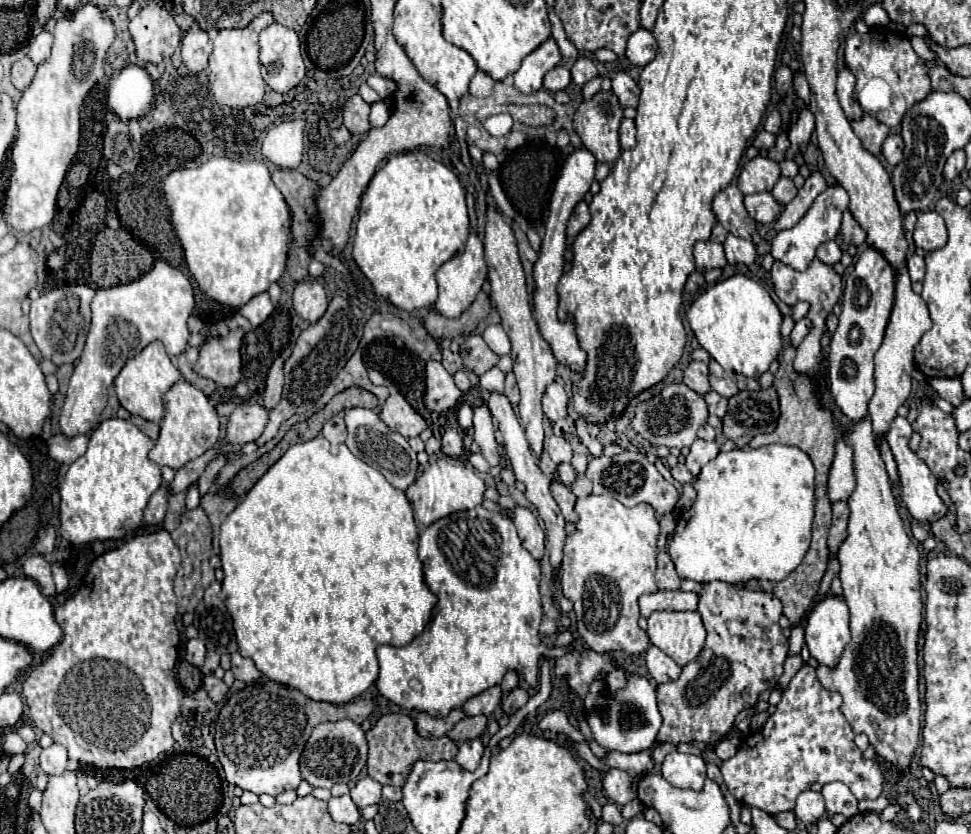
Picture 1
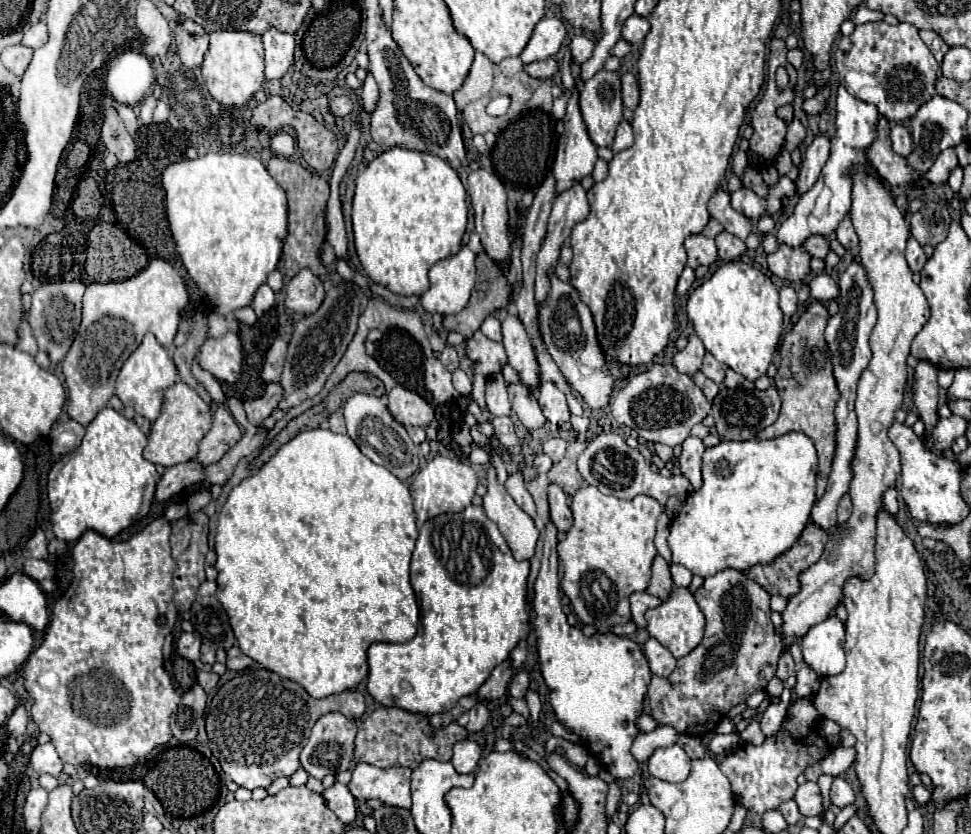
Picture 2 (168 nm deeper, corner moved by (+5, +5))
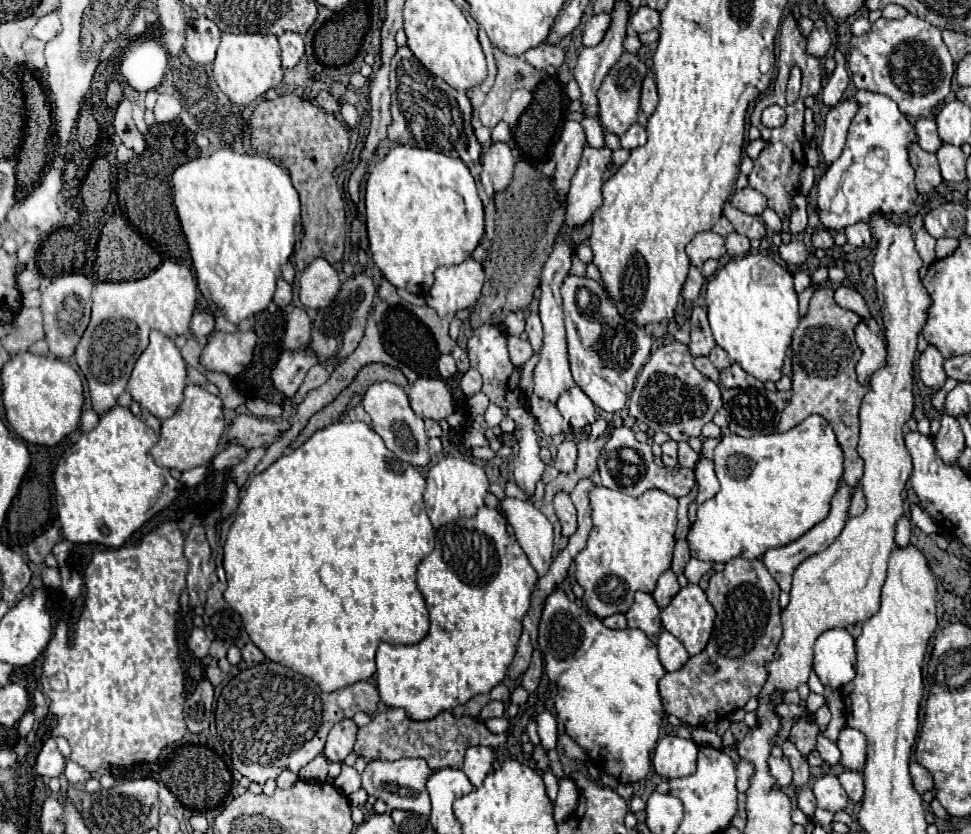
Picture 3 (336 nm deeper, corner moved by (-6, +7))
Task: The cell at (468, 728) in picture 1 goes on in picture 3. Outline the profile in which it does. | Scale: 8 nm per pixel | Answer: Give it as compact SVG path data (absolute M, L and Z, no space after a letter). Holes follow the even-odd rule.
M488 702L484 708L482 708L482 712L480 712L480 716L478 716L478 720L488 720L488 718L500 718L504 714L504 704L502 702Z

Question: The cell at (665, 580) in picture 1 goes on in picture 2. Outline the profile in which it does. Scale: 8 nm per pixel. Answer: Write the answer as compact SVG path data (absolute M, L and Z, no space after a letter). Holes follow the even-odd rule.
M659 554L653 560L651 572L653 572L653 578L651 578L647 592L661 598L661 600L669 598L669 594L673 592L673 580L671 580L671 574L669 574L669 564Z

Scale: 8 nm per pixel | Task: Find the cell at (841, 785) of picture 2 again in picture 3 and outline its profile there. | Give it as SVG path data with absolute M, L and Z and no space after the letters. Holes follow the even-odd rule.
M844 770L838 778L840 778L840 784L844 786L848 798L852 802L860 802L862 796L864 796L864 776L862 776L862 772Z

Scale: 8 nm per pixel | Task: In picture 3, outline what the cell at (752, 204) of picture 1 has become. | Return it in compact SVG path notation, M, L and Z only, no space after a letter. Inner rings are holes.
M746 186L746 188L742 188L742 190L736 190L730 202L732 202L732 206L736 206L738 210L742 210L742 212L746 212L746 214L752 214L752 216L756 216L756 214L760 216L762 210L766 208L766 196L760 194L760 192L756 192L756 190L750 188L750 186Z

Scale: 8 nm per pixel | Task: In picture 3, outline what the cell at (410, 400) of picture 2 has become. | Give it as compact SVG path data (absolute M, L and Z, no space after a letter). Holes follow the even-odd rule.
M418 378L408 388L410 406L420 418L442 420L454 412L452 392L440 378Z

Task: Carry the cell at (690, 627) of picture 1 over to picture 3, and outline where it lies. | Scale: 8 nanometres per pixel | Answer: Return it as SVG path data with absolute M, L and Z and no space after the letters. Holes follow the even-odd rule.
M698 584L684 586L662 610L662 626L674 634L688 654L700 654L712 634L716 612Z

